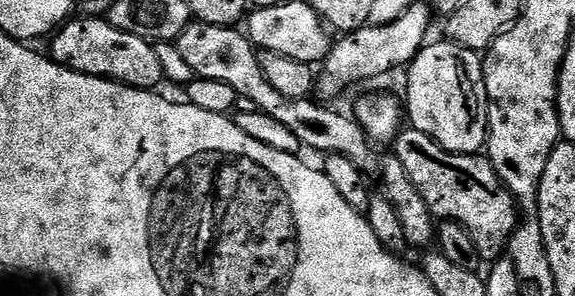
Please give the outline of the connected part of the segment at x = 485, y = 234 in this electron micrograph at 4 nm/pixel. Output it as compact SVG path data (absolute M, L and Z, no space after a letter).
M415 129L401 130L394 140L394 154L402 161L410 181L422 193L437 220L458 221L476 236L476 248L485 260L500 258L518 226L518 200L491 159L480 153L460 155L448 151L436 139Z

